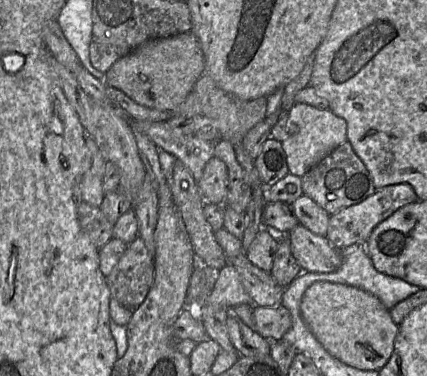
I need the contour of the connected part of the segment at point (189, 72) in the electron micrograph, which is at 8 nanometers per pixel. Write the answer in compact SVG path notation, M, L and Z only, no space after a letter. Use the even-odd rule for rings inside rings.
M191 32L147 40L118 59L106 72L104 83L123 91L135 102L162 111L175 111L205 73L205 57L196 35Z

